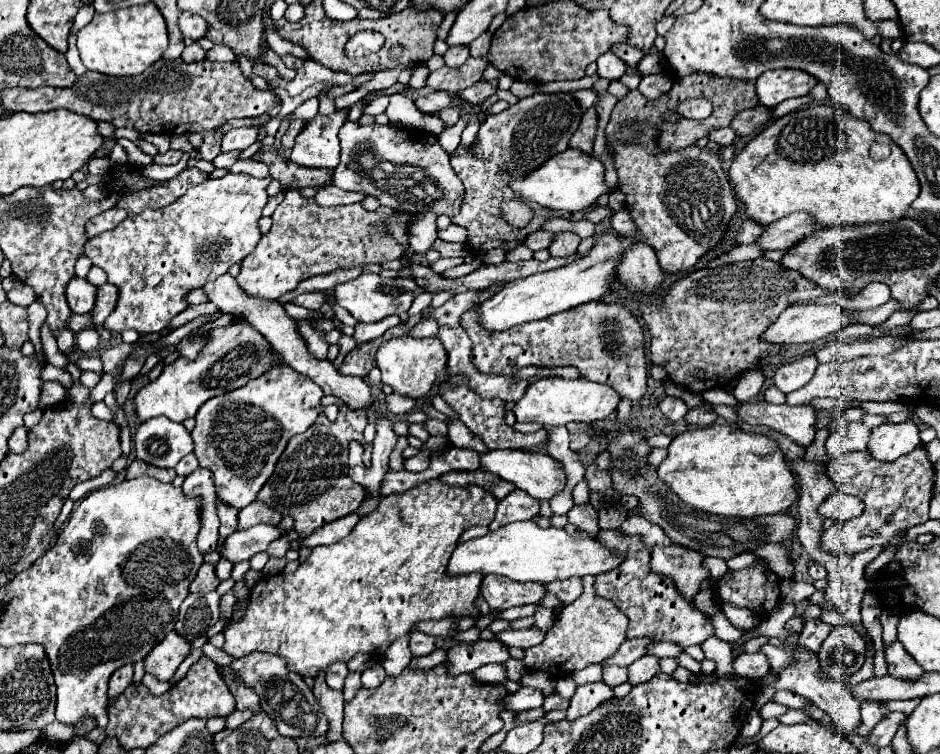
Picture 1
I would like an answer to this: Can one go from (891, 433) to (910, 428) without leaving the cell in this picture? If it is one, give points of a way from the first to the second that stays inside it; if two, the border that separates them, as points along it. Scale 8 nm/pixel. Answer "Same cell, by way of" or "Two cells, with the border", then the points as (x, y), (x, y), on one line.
Same cell, by way of (900, 429)

